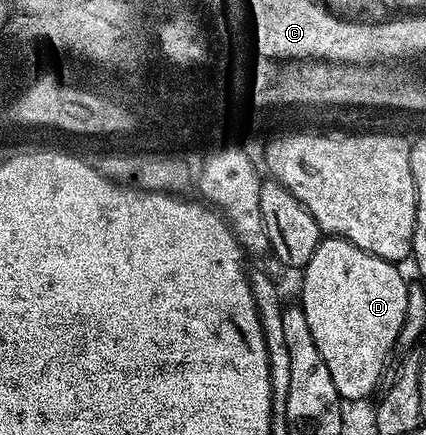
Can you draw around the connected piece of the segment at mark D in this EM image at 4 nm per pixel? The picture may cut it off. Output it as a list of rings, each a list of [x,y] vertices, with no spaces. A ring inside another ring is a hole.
[[[331,236],[321,237],[318,248],[314,248],[314,256],[310,256],[310,260],[302,267],[304,274],[304,283],[300,286],[300,297],[298,303],[304,310],[306,321],[310,326],[310,333],[314,336],[314,343],[318,346],[322,359],[326,362],[326,367],[330,370],[331,379],[334,380],[334,387],[340,393],[342,399],[350,401],[358,401],[367,399],[371,390],[380,382],[380,377],[384,374],[384,365],[390,361],[390,355],[395,348],[395,342],[398,340],[399,330],[402,328],[403,318],[406,316],[407,290],[409,283],[400,275],[401,267],[399,265],[382,260],[378,256],[374,256],[370,252],[366,252],[362,248],[358,248],[354,244],[350,244],[345,238],[334,238]]]

